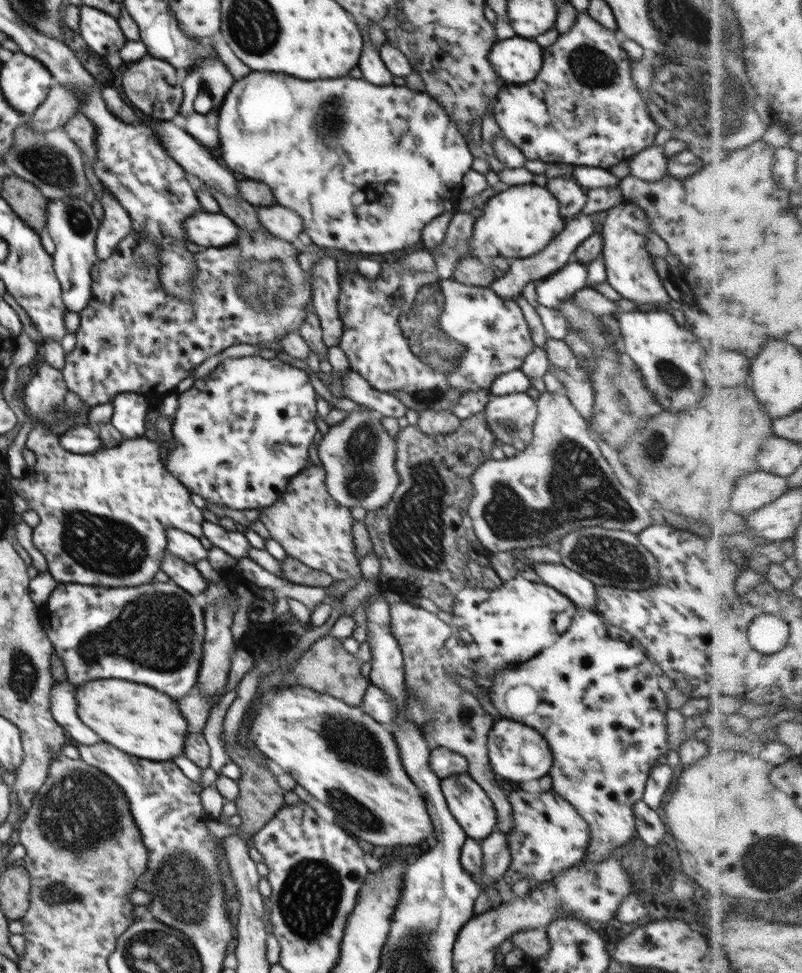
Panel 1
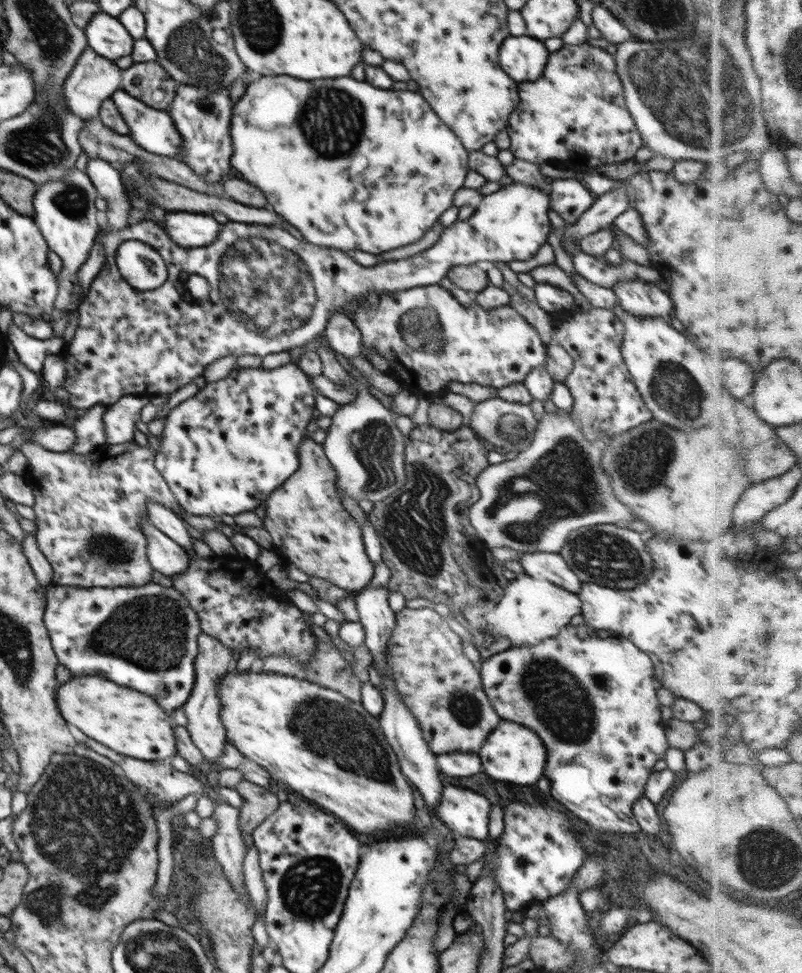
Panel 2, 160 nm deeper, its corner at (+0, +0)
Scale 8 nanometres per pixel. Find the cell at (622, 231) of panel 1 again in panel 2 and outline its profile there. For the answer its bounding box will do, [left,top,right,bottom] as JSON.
[612,278,673,320]

